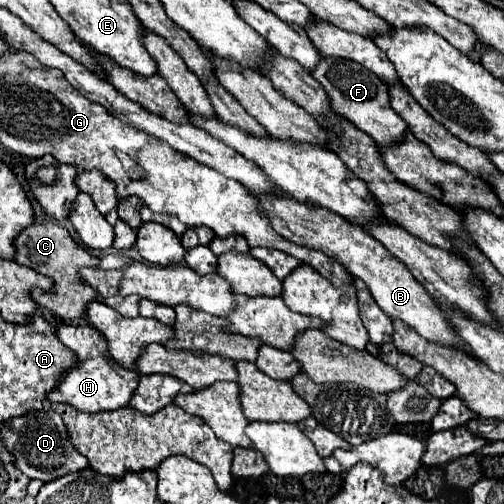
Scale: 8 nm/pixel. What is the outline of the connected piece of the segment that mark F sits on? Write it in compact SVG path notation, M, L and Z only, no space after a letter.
M322 57L318 67L312 71L312 77L322 83L326 89L332 109L340 113L344 119L354 123L358 129L366 131L378 147L392 147L396 143L402 143L408 131L406 121L392 109L390 105L390 95L388 95L388 85L382 83L372 71L366 71L362 65L346 59L330 59Z

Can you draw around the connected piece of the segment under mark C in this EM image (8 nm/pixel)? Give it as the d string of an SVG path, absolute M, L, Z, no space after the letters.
M34 223L20 231L20 235L14 239L14 247L16 247L16 257L14 257L16 263L26 265L54 281L50 291L44 291L44 293L32 291L32 299L38 305L50 309L52 313L56 313L62 319L78 319L78 317L84 317L84 309L90 301L100 299L100 297L96 297L96 291L92 287L84 285L78 279L78 271L82 267L96 267L98 259L92 257L80 245L76 245L76 241L70 237L70 233L64 227L60 227L56 223Z

